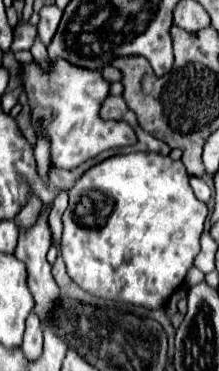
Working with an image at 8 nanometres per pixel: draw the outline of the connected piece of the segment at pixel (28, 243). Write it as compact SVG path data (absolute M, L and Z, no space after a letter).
M50 204L44 206L34 226L20 232L20 242L16 248L18 260L22 260L27 268L27 283L35 300L34 311L40 320L50 320L50 306L60 298L60 290L52 278L50 264L46 260L46 252L52 246L52 232L48 226L48 210Z

